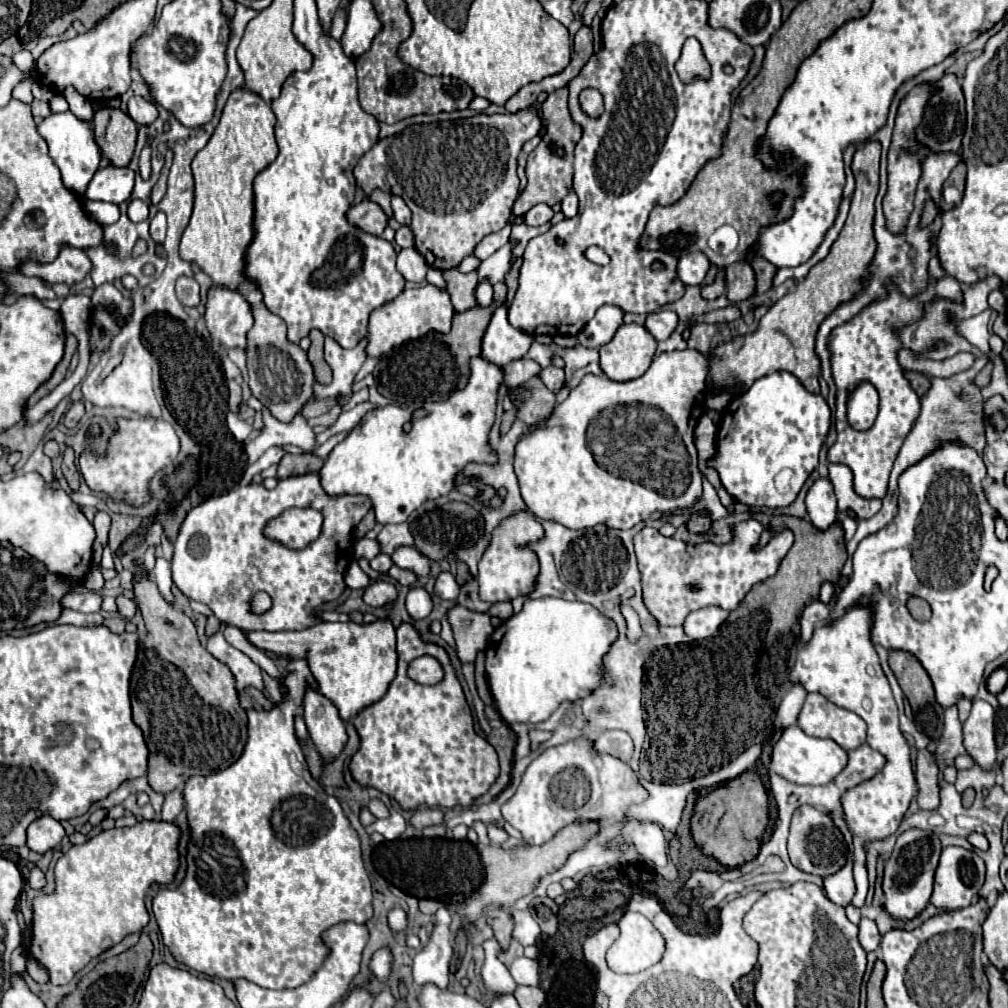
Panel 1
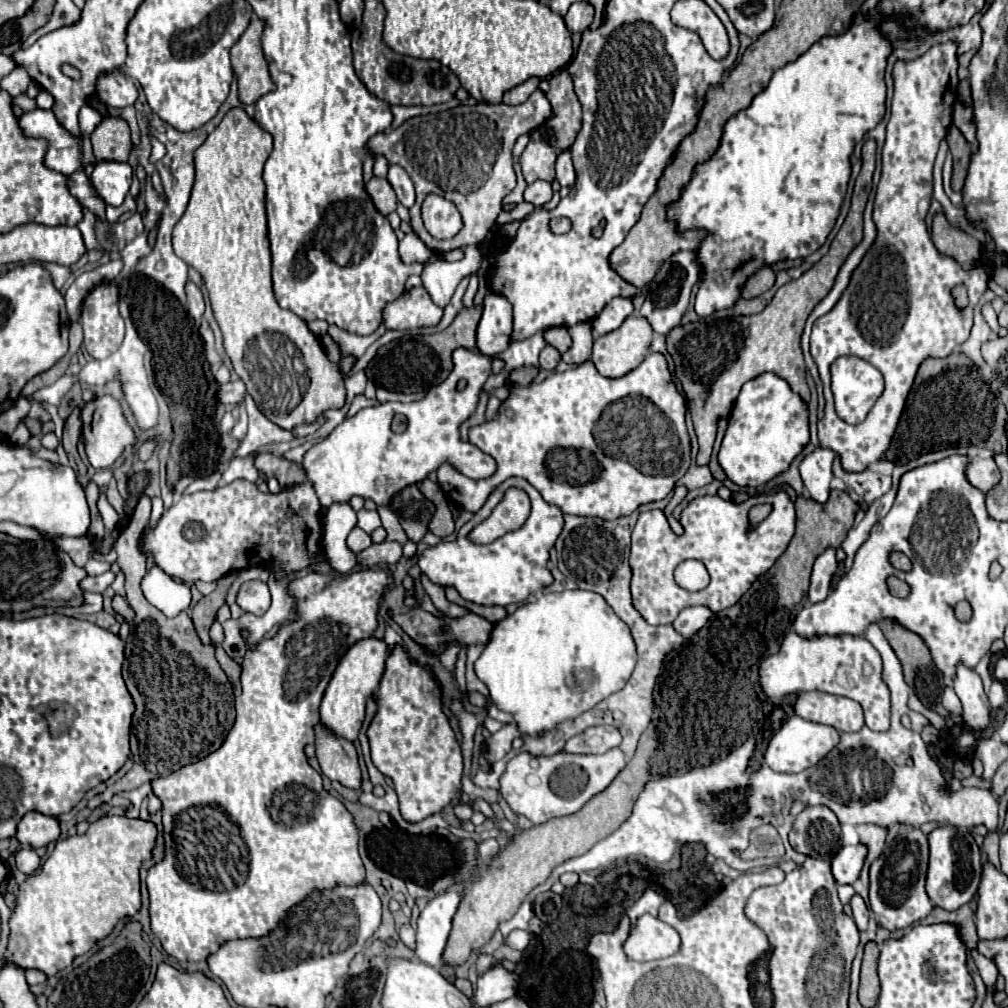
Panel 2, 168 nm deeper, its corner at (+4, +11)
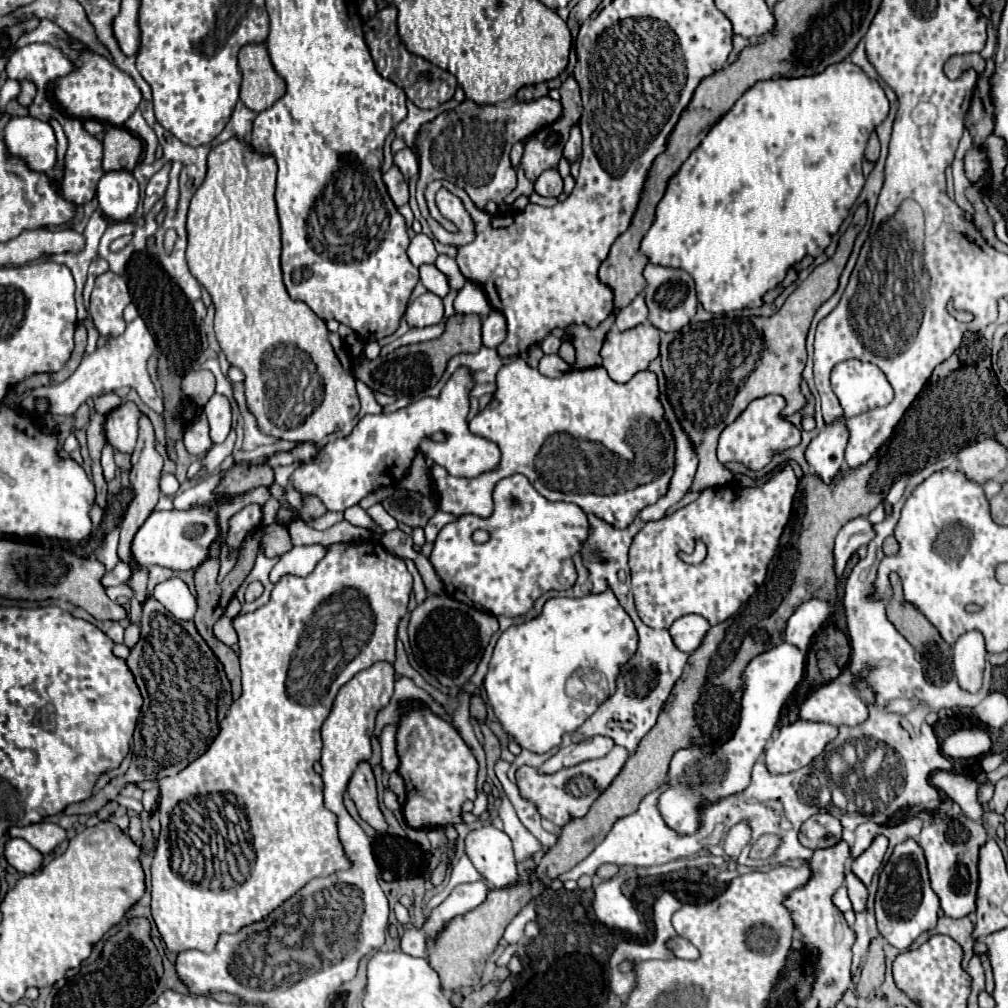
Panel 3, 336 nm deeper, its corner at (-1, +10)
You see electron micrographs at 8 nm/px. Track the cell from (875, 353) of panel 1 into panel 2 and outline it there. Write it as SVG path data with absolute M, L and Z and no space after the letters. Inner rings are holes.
M945 42L931 46L923 56L909 60L909 62L895 62L893 66L893 82L895 94L891 104L891 118L887 124L887 140L881 152L883 158L883 172L877 186L877 198L873 208L873 220L877 226L877 238L863 256L863 264L859 264L851 276L849 286L845 288L839 302L833 306L831 312L817 318L811 332L811 356L819 368L819 376L823 382L825 394L825 416L819 420L819 442L825 448L831 448L839 454L841 464L847 472L863 472L869 464L877 462L891 444L895 434L899 416L903 412L907 394L913 386L917 368L925 358L945 358L955 352L967 338L973 326L973 308L977 306L979 298L989 290L989 280L993 276L993 268L985 264L975 264L973 268L961 268L951 256L941 254L931 240L931 234L925 224L925 216L931 208L933 200L933 162L939 150L941 140L947 136L951 126L951 110L955 86L951 82L959 82L957 78L957 42ZM963 284L969 294L969 308L963 312L955 308L951 298L951 286ZM837 356L861 356L877 370L881 370L885 378L885 392L869 410L867 418L861 424L849 426L847 422L839 420L833 408L833 394L831 394L831 378L829 366Z

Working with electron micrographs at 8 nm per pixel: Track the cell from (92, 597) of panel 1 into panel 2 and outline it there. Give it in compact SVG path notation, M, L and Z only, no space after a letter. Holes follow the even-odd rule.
M109 570L109 572L95 576L95 578L87 576L85 580L81 580L81 588L87 590L87 592L105 592L105 588L109 588L113 580L115 580L115 572Z

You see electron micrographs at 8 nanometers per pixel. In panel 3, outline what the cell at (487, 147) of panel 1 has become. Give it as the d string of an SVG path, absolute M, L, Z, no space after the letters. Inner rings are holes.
M540 97L530 103L498 103L498 105L478 105L466 99L456 109L440 113L434 121L428 121L420 127L416 135L418 165L420 165L416 199L420 205L422 217L430 225L432 235L442 245L454 245L456 237L450 237L450 233L446 233L428 213L426 199L424 199L426 185L436 179L448 179L454 185L462 187L480 211L486 209L488 201L494 201L496 205L500 205L504 197L516 187L516 171L510 163L512 145L528 139L532 133L536 133L544 125L554 123L560 117L560 113L562 113L560 101L554 101L550 97Z

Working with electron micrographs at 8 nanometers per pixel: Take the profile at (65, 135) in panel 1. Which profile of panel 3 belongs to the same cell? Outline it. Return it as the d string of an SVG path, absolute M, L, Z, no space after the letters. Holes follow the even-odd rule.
M14 117L6 125L4 143L12 155L20 155L34 171L52 171L58 163L56 135L48 121L34 117Z

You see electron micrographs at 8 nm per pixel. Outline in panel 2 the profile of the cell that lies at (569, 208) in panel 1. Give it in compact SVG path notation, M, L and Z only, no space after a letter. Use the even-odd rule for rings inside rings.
M563 150L557 156L557 180L561 182L561 186L569 186L569 188L575 184L575 170L569 150Z

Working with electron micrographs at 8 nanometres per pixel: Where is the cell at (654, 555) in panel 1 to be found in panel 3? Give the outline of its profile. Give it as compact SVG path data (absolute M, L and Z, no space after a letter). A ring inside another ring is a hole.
M788 465L784 471L780 471L770 481L758 487L734 489L734 485L724 485L724 487L704 489L694 503L658 521L646 523L638 531L630 547L632 593L636 599L636 609L638 609L640 619L648 627L668 629L678 617L688 615L688 613L698 613L706 617L710 625L718 625L726 621L728 617L732 617L766 579L768 563L776 555L780 535L792 515L796 485L798 485L798 479L794 477L792 467ZM696 539L704 541L708 555L700 565L688 565L678 557L678 551L686 551L690 545L694 545Z

